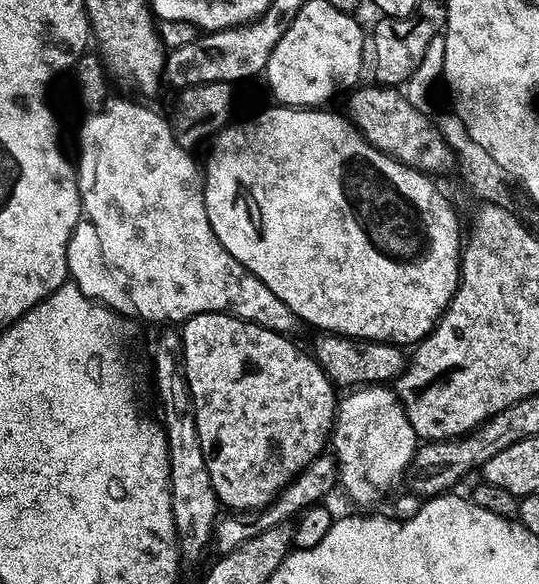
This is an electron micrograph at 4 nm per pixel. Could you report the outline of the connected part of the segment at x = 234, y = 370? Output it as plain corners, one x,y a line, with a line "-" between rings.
201,313
190,317
181,326
182,359
186,363
186,378
190,384
190,398
194,400
194,418
196,419
196,431
200,435
200,447
204,451
204,459
208,467
208,475
212,475
212,487
216,491
219,502
226,505
230,511
246,511
242,509
254,509
261,511
277,497
279,491
285,487
292,478
312,459
323,456
325,447
331,440
334,431
334,411
336,408
336,386
325,375
324,371
314,362
313,356
293,345
289,336
273,333
259,325
253,325
250,321
242,321
238,317
231,317
229,313

